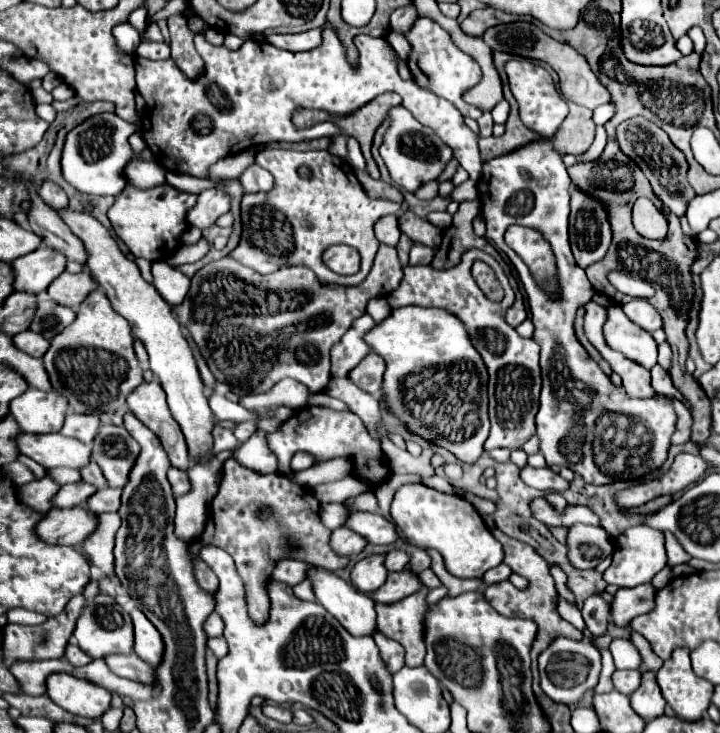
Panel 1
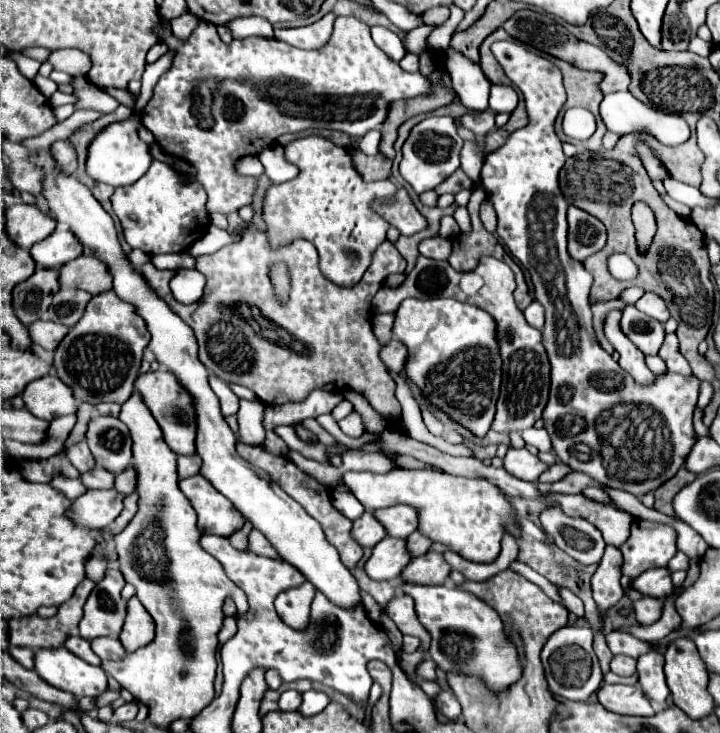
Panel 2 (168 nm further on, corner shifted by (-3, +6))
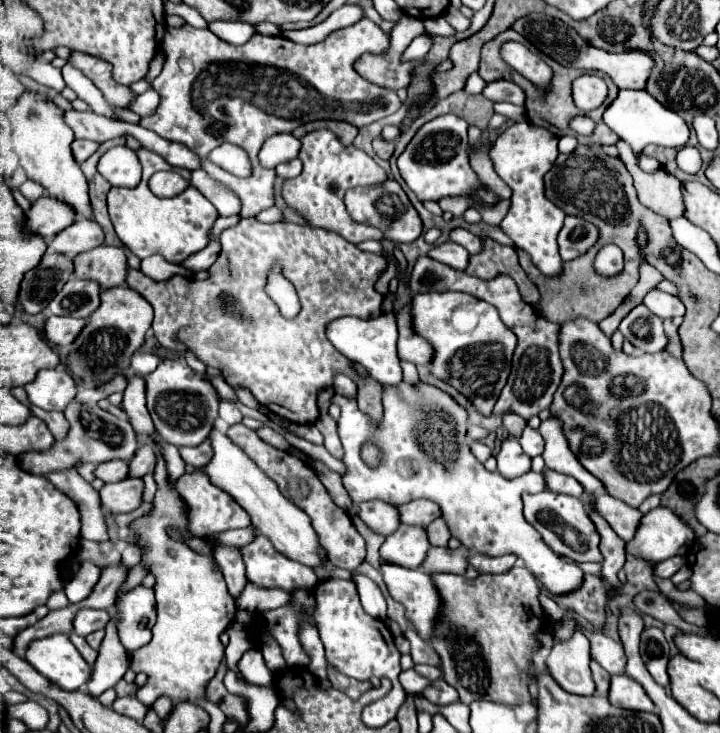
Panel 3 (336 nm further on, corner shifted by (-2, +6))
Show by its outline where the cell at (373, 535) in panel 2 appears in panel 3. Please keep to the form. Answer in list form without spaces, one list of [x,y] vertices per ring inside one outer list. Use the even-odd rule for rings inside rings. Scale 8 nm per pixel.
[[[366,501],[358,505],[358,517],[378,535],[390,535],[400,525],[398,509],[382,501]]]

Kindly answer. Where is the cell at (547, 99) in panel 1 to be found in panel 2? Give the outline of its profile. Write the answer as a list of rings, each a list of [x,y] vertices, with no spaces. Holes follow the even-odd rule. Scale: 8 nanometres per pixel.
[[[511,39],[511,41],[497,41],[491,45],[491,51],[495,55],[495,59],[499,61],[499,65],[503,67],[505,75],[521,89],[523,97],[525,97],[525,105],[527,105],[527,113],[529,113],[529,125],[511,133],[509,139],[505,141],[503,147],[495,149],[493,153],[489,153],[485,157],[485,163],[483,163],[483,169],[481,169],[481,187],[485,189],[487,193],[487,199],[495,205],[495,211],[497,211],[497,219],[499,219],[499,225],[497,225],[497,235],[501,237],[501,241],[507,245],[507,249],[511,251],[513,257],[517,257],[523,267],[531,273],[531,279],[533,279],[533,285],[535,285],[535,299],[545,307],[545,327],[543,327],[543,345],[547,349],[547,355],[549,355],[549,361],[551,361],[551,391],[549,391],[549,403],[543,411],[543,421],[545,421],[545,429],[549,431],[549,437],[551,437],[551,443],[553,443],[553,449],[557,453],[557,457],[563,461],[563,463],[569,463],[575,471],[581,471],[585,475],[589,475],[591,479],[595,479],[597,483],[605,485],[605,487],[613,487],[613,489],[621,489],[621,491],[627,491],[635,497],[639,495],[645,495],[649,491],[655,491],[657,487],[661,487],[665,481],[669,481],[683,465],[685,465],[685,459],[691,451],[691,447],[695,445],[697,441],[697,433],[695,433],[695,427],[693,427],[693,411],[695,411],[695,405],[697,405],[697,397],[699,397],[699,385],[701,381],[695,377],[695,375],[679,375],[679,373],[663,373],[663,375],[655,375],[655,381],[649,383],[649,385],[641,385],[637,383],[627,371],[621,369],[621,365],[617,361],[613,361],[613,357],[599,345],[597,337],[595,337],[595,331],[593,331],[593,315],[591,315],[591,307],[589,307],[589,289],[591,289],[591,283],[593,283],[593,277],[585,271],[585,267],[581,267],[579,261],[571,259],[569,253],[567,253],[567,209],[569,209],[569,203],[563,199],[561,195],[561,189],[559,189],[559,169],[563,167],[565,163],[565,155],[563,155],[563,149],[561,149],[561,141],[559,137],[555,135],[555,117],[559,113],[559,109],[563,107],[567,95],[565,95],[565,89],[563,89],[563,83],[561,83],[561,71],[545,57],[539,57],[535,53],[531,53],[523,43]],[[575,415],[577,415],[577,439],[575,439],[575,433],[573,433],[573,425],[575,425]]]

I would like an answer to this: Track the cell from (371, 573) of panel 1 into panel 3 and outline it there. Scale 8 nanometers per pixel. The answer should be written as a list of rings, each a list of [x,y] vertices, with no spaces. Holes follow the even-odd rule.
[[[400,525],[380,547],[380,559],[384,563],[400,563],[400,567],[418,569],[426,557],[430,543],[424,527]]]

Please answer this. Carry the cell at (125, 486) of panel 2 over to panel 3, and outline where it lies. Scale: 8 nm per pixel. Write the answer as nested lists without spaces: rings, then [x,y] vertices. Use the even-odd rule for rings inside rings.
[[[144,445],[144,447],[140,447],[140,449],[136,451],[136,455],[132,457],[128,477],[144,477],[146,473],[152,473],[152,471],[154,471],[154,465],[156,465],[156,457],[154,457],[152,447]]]

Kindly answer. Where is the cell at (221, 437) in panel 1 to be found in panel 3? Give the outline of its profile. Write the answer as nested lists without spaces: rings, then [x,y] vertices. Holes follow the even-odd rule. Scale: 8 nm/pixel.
[[[222,403],[222,405],[220,405],[220,417],[222,417],[228,425],[236,425],[236,423],[242,421],[242,413],[240,413],[234,405],[230,405],[230,403]]]

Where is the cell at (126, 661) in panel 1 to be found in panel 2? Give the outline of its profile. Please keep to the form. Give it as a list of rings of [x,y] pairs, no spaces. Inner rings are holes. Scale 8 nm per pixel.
[[[97,637],[91,641],[91,649],[103,659],[103,661],[117,661],[125,657],[125,649],[121,647],[119,639],[113,637]]]

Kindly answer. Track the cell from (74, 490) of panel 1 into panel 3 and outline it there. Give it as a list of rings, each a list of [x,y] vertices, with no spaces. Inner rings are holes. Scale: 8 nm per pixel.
[[[120,459],[106,461],[96,467],[94,475],[104,483],[118,483],[120,479],[124,479],[128,475],[128,461],[120,461]]]

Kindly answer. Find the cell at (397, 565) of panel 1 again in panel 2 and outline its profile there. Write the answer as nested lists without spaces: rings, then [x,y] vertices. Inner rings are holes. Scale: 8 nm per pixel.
[[[415,531],[413,535],[409,535],[409,551],[413,551],[413,557],[429,551],[431,545],[433,545],[433,541],[429,537],[425,537],[421,531]]]

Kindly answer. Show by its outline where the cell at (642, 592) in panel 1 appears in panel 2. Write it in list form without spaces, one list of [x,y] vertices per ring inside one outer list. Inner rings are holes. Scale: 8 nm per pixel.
[[[667,567],[661,569],[649,569],[645,573],[641,573],[635,581],[633,587],[637,591],[641,591],[643,595],[649,597],[667,597],[673,591],[673,583],[671,583],[671,573],[667,571]]]

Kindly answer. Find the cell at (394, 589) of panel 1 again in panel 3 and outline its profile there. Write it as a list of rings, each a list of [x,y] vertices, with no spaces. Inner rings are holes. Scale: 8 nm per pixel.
[[[430,547],[420,569],[428,575],[434,573],[454,573],[464,575],[466,571],[466,551],[464,549],[446,549],[446,547]]]

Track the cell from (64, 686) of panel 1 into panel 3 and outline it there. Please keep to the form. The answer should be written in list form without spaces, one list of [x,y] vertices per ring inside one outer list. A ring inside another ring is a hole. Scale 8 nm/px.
[[[52,635],[32,641],[26,651],[26,661],[32,663],[32,667],[36,667],[36,671],[40,671],[48,681],[66,691],[84,687],[92,677],[90,665],[82,659],[68,635]]]

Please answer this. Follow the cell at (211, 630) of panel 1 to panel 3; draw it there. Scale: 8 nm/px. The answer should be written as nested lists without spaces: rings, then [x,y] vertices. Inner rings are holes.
[[[216,547],[214,557],[224,573],[224,579],[226,579],[226,585],[228,585],[232,599],[238,599],[240,591],[244,591],[244,587],[246,587],[244,563],[242,563],[242,557],[238,553],[238,547]]]

